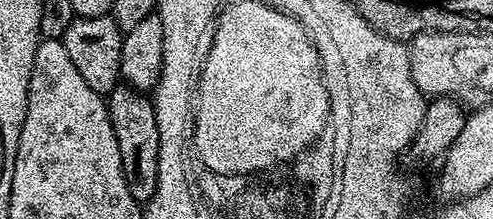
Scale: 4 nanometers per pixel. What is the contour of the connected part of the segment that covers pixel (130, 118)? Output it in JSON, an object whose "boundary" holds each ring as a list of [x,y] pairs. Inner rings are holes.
{"boundary":[[[119,86],[108,93],[108,107],[112,130],[116,130],[116,146],[120,146],[120,162],[124,170],[124,178],[128,182],[128,190],[134,200],[139,202],[150,200],[152,194],[156,192],[156,182],[160,170],[160,130],[156,126],[153,99],[147,93],[137,92],[132,87]]]}

